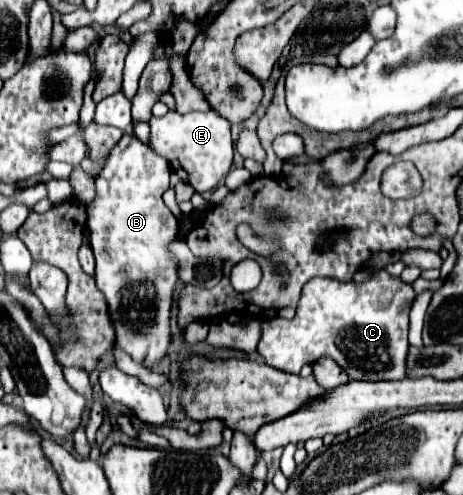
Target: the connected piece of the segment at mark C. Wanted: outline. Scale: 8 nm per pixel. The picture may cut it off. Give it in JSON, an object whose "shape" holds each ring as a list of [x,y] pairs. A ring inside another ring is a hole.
{"shape":[[[376,270],[364,282],[312,278],[292,320],[262,322],[258,352],[272,368],[298,374],[304,364],[332,358],[350,380],[404,380],[408,358],[408,314],[416,292],[412,284]]]}

